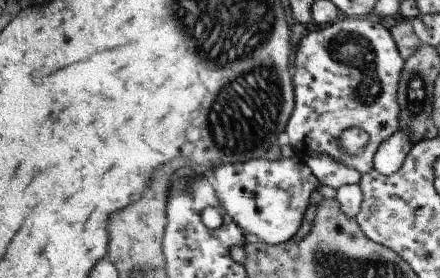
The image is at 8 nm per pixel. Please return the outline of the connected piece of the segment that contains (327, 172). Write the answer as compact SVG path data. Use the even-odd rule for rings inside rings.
M314 152L312 156L308 156L306 162L319 184L326 184L334 190L342 184L360 182L361 174L357 170L337 164L336 160L332 160L328 154Z

